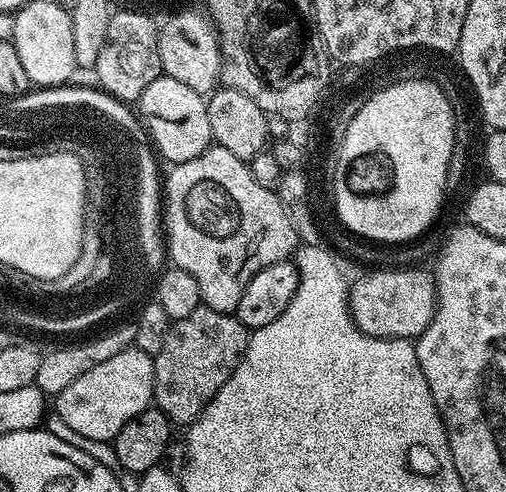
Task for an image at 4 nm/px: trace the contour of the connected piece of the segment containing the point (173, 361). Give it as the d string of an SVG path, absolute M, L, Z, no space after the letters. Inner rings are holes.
M199 305L188 313L188 317L171 322L168 337L164 337L164 345L160 353L154 355L154 397L153 402L158 410L169 417L171 424L189 425L198 418L203 409L216 397L218 390L232 377L236 365L242 360L246 351L248 328L238 320L237 314L220 313L216 309Z

